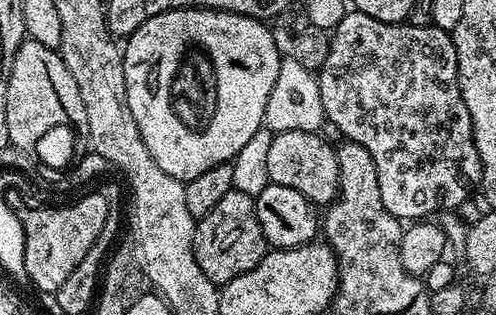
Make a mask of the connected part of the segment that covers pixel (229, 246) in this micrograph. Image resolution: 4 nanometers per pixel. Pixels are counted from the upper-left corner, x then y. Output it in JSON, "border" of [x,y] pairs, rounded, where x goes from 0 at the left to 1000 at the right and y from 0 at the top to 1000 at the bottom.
{"border":[[[468,600],[435,644],[435,660],[397,695],[391,724],[391,810],[395,838],[419,889],[446,914],[476,889],[492,863],[508,863],[516,838],[540,803],[540,771],[516,698],[516,660],[506,619]]]}

